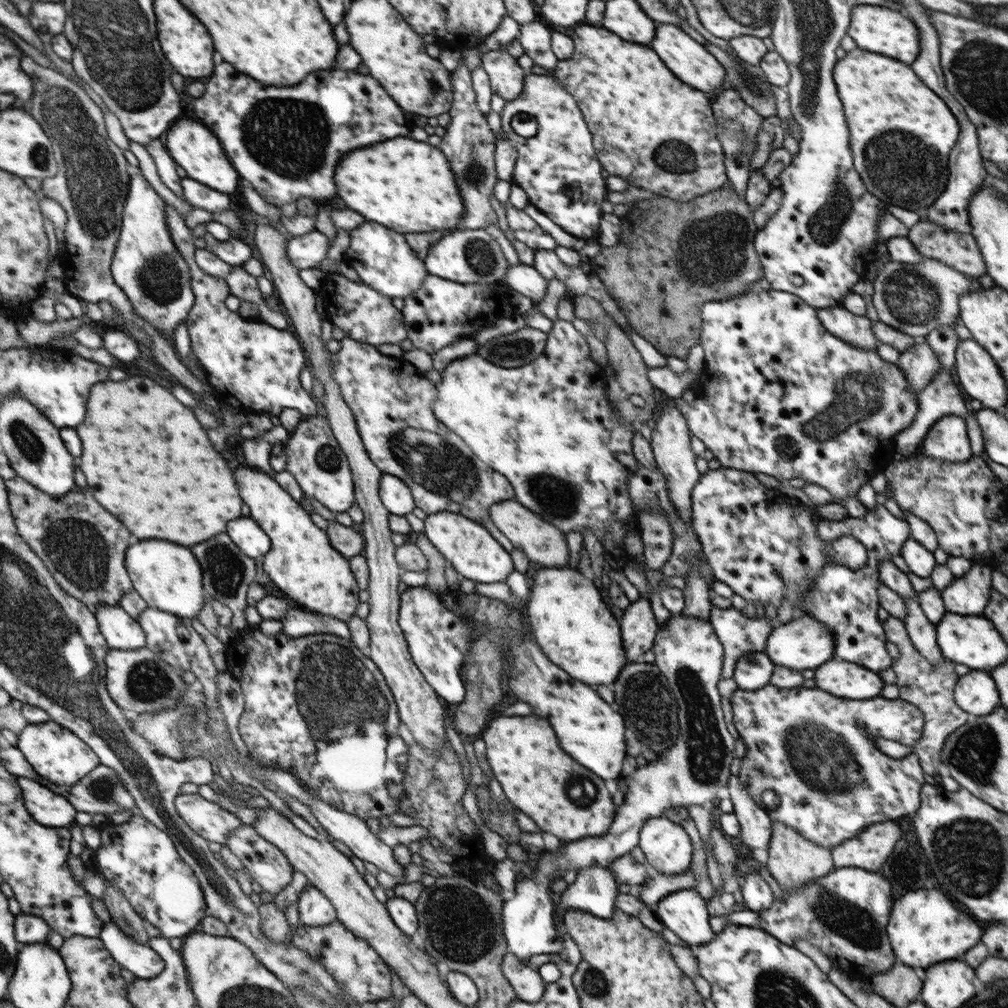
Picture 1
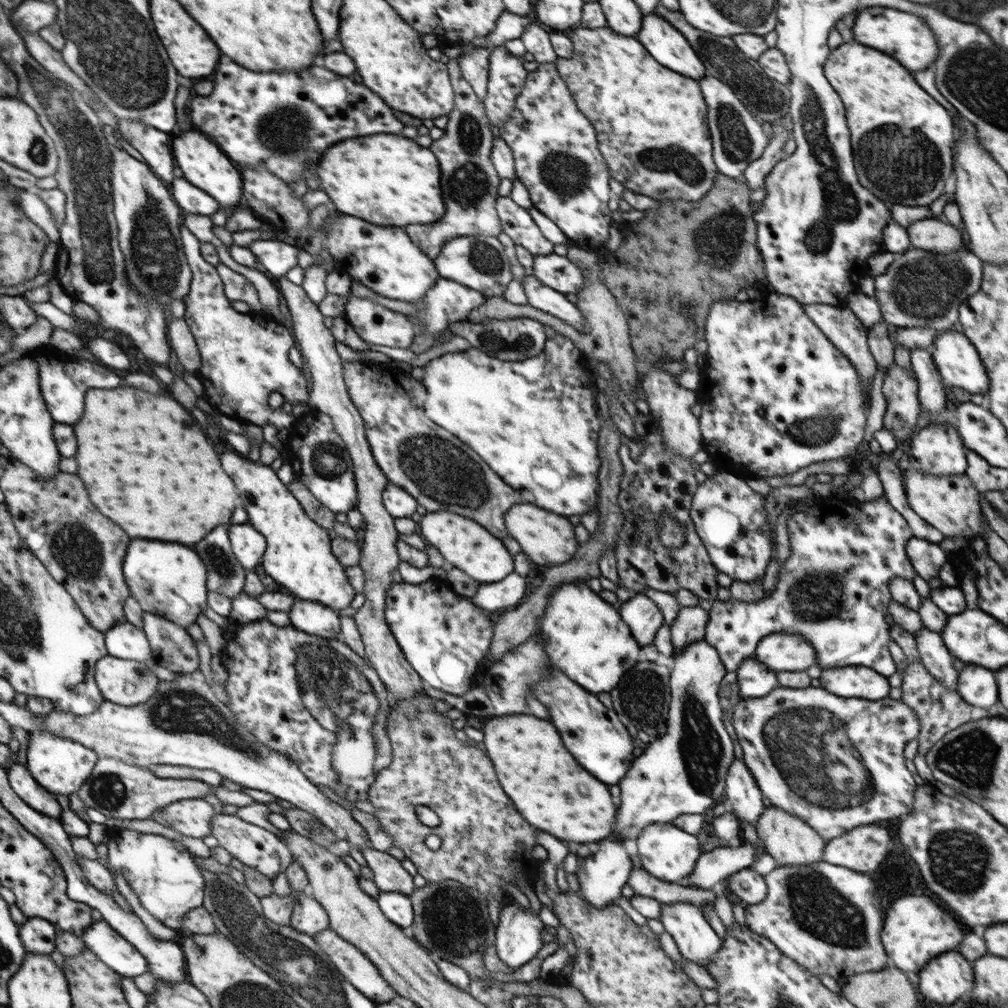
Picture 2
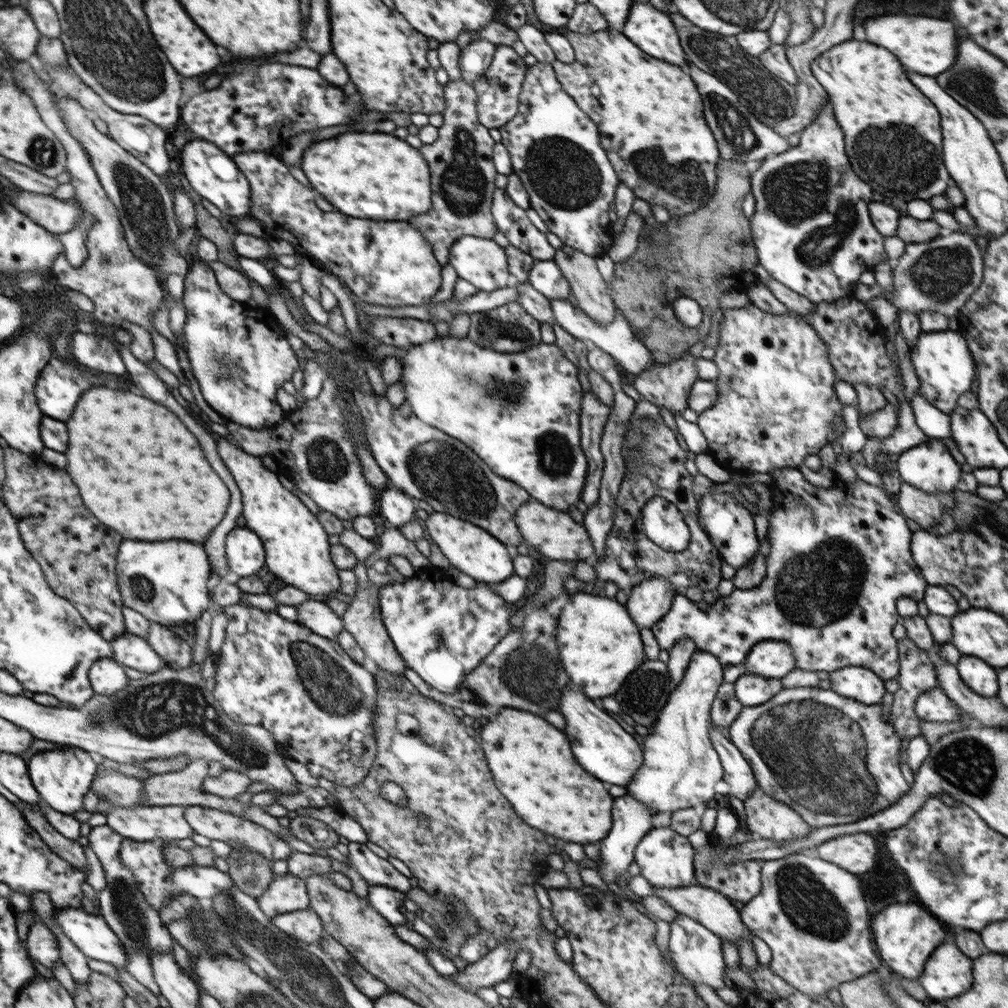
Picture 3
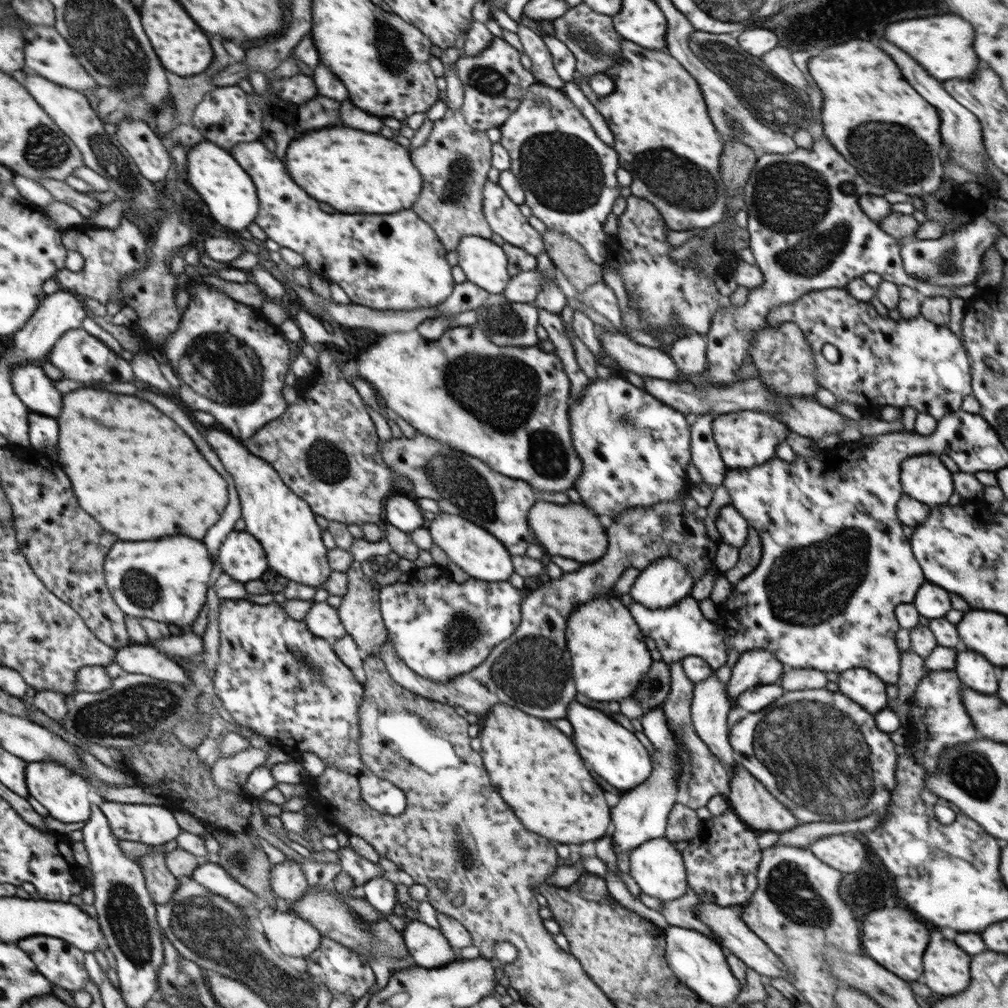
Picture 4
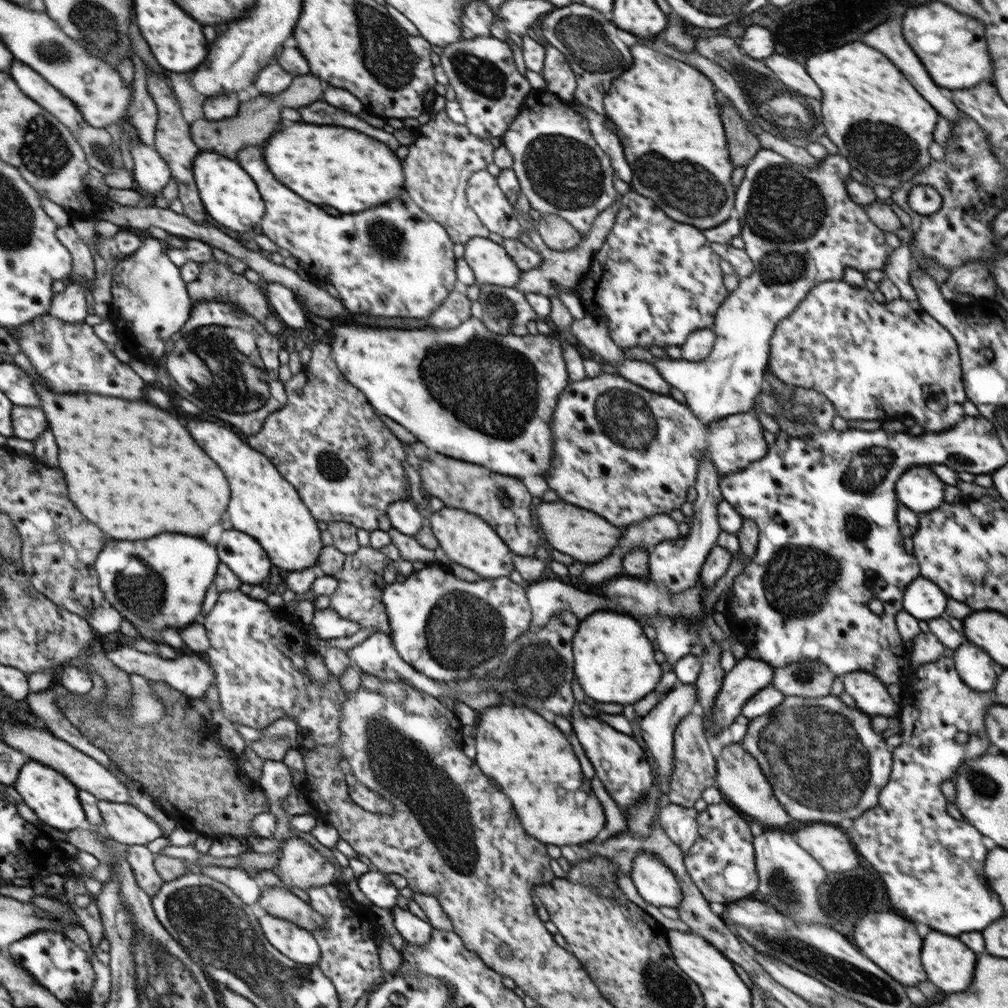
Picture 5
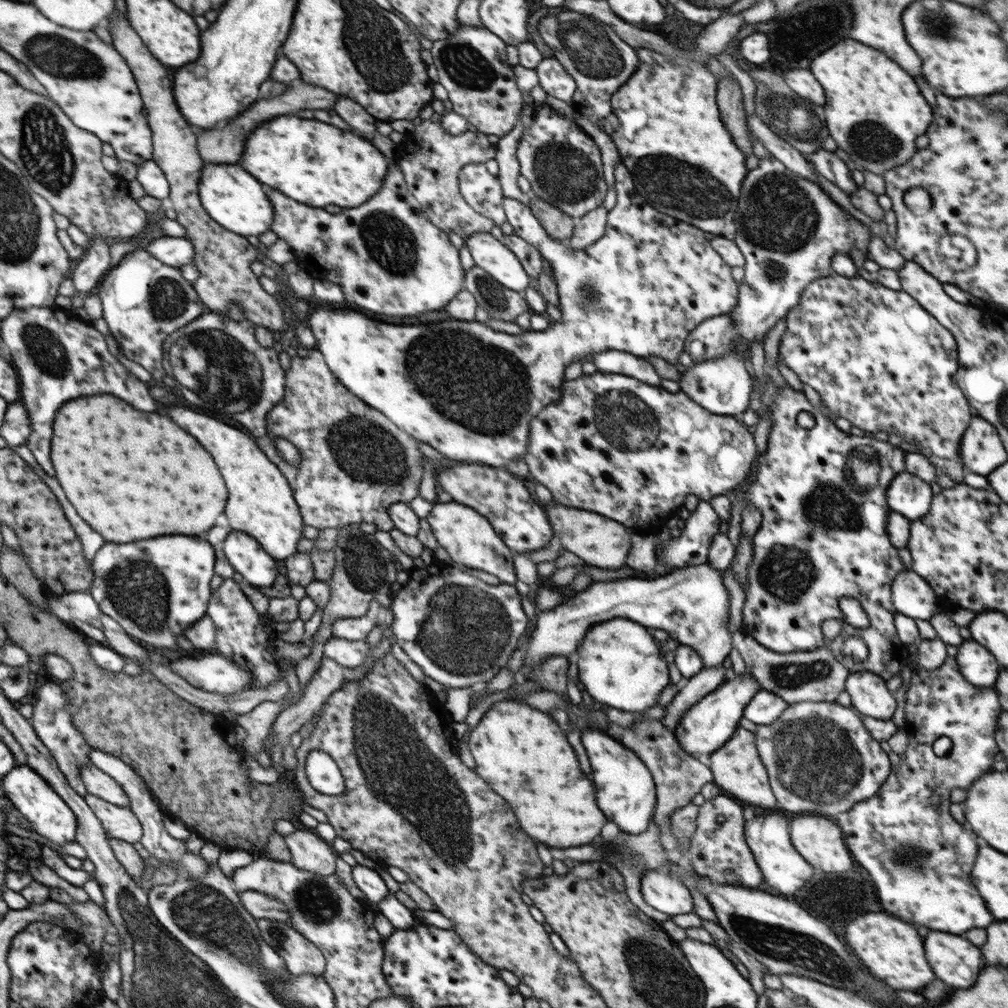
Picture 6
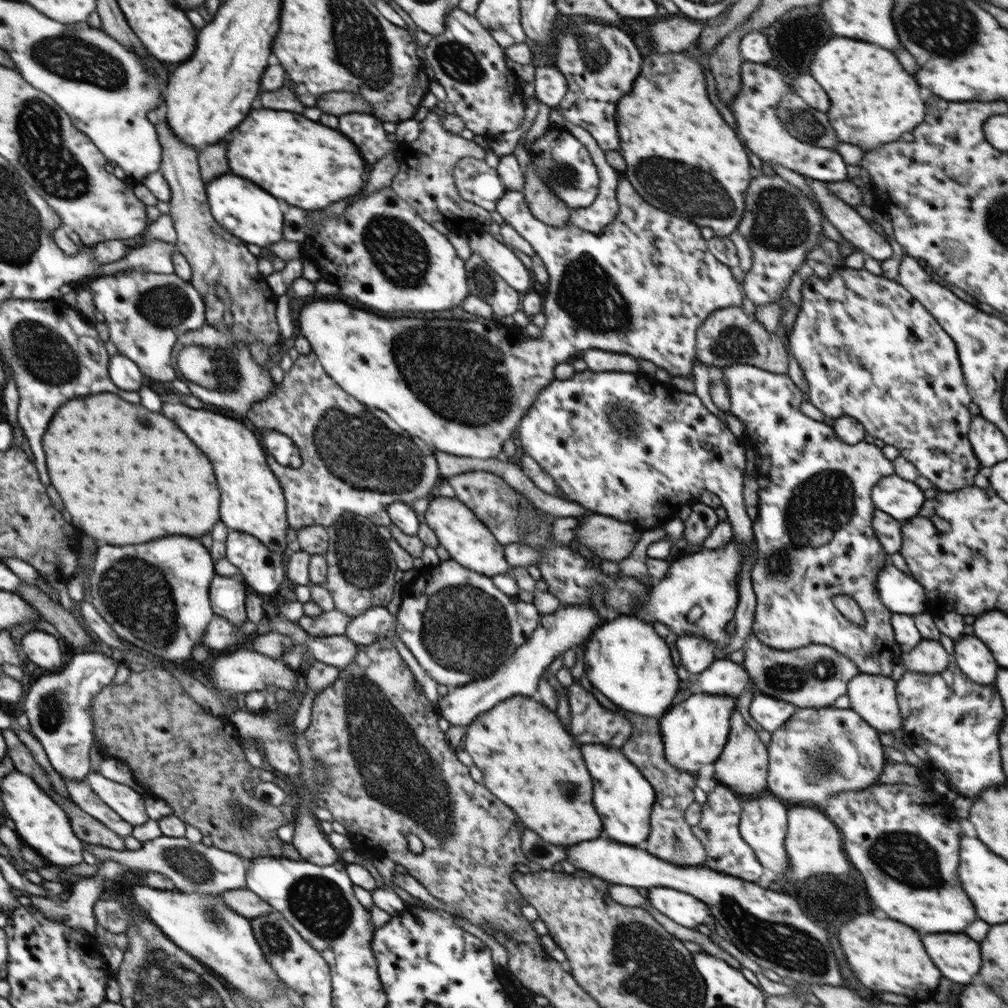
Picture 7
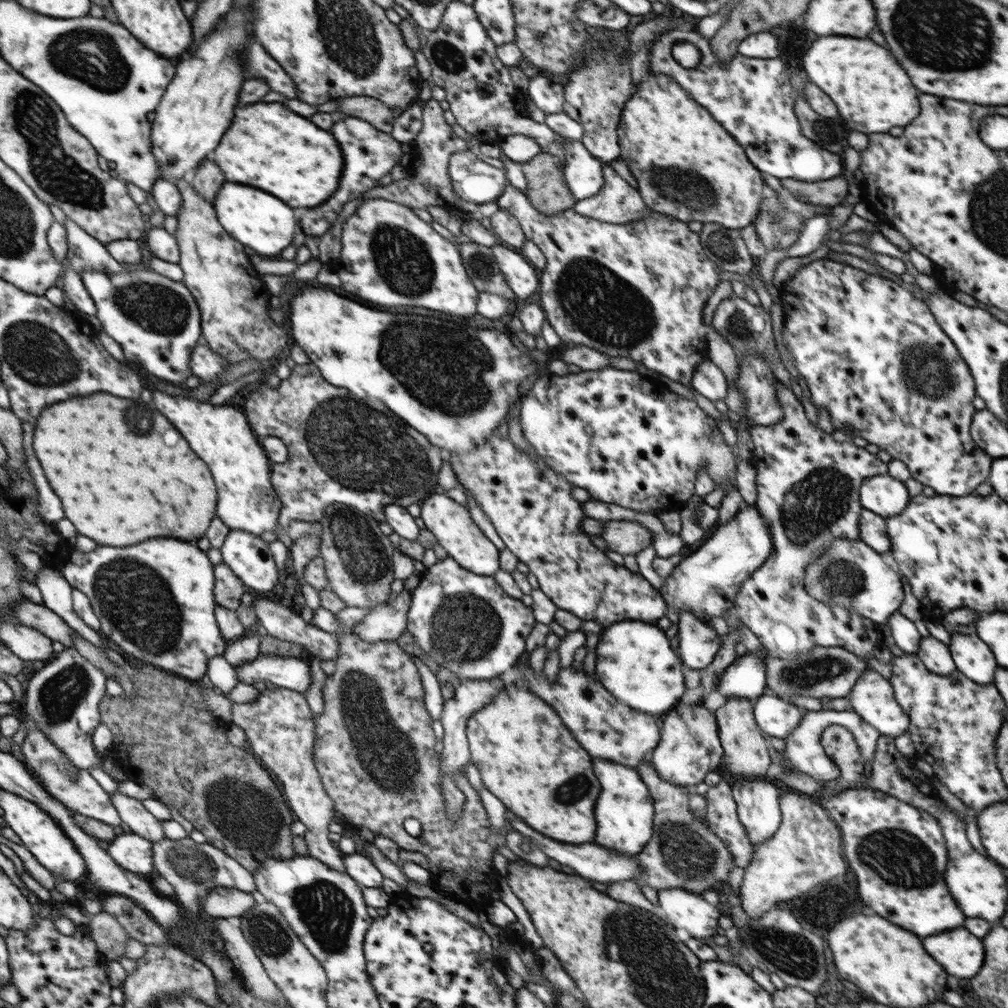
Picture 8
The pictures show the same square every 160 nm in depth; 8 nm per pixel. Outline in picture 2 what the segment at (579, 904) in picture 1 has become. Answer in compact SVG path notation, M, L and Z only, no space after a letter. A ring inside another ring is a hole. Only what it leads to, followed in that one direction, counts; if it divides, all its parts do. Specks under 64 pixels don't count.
M614 836L602 842L598 842L596 852L591 857L586 857L578 867L575 876L580 885L580 896L586 899L592 907L603 908L614 904L622 896L622 888L628 883L630 872L634 863L623 847L624 840L616 839Z

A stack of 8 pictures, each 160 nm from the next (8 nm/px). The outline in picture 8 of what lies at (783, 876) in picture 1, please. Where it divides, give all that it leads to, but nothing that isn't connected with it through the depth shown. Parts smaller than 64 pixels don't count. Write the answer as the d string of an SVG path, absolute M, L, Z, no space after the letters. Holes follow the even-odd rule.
M726 696L726 704L715 712L719 737L723 748L723 760L726 770L734 777L758 778L768 772L771 765L768 741L760 735L760 727L753 715L753 700Z

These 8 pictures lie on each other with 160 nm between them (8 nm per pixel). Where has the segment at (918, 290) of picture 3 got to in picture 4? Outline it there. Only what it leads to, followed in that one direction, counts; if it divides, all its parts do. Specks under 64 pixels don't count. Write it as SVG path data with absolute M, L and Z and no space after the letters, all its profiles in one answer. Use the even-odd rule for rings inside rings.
M980 214L958 230L937 239L920 240L915 236L906 236L901 239L901 259L905 273L917 278L920 282L945 288L975 284L977 272L981 272L984 253L994 246L996 239L1002 235L1005 234L997 224Z

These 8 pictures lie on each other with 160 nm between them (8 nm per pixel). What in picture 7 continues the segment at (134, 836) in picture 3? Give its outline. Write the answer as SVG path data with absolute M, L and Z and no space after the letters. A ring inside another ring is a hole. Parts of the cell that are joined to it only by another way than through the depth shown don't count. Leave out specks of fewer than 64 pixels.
M67 778L63 779L72 802L78 805L83 812L86 812L92 819L104 824L104 826L118 834L122 839L132 835L132 824L126 822L112 807L108 806L84 780L74 782Z

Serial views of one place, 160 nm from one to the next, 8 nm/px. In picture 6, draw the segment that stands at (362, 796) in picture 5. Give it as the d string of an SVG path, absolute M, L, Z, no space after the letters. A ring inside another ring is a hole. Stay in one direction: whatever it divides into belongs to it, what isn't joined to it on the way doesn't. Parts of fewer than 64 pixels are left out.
M311 750L306 756L306 777L312 788L325 795L340 795L345 790L345 778L335 760L323 750Z

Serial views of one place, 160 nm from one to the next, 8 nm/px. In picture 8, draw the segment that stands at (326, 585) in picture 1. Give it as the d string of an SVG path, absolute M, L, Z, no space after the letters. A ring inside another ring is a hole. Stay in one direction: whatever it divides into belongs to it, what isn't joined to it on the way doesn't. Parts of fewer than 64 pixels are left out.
M154 392L152 396L156 408L162 414L168 414L168 418L172 418L172 422L176 422L180 430L184 430L184 438L192 442L196 454L200 454L200 458L204 458L204 462L208 462L208 466L216 470L216 486L220 486L220 520L231 530L245 530L258 537L262 532L273 532L279 522L282 503L271 483L270 460L260 443L261 439L248 426L246 416L234 408L228 408L228 405L212 406L208 402L196 402L192 398L186 398L185 395L182 398Z

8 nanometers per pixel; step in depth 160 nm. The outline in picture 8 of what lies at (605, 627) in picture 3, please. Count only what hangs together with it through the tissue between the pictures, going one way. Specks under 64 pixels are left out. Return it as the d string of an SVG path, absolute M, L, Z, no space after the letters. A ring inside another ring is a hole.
M618 621L603 629L594 649L597 658L595 674L599 677L602 686L620 702L646 714L659 716L672 709L680 702L686 687L684 666L682 660L678 658L678 652L674 652L670 646L670 637L671 633L664 632L656 624L642 621Z

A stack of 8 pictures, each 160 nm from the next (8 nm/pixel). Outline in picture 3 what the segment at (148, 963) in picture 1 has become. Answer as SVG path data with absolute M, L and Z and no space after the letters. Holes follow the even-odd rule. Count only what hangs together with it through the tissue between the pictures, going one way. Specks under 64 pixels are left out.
M59 908L53 912L55 923L88 959L106 962L116 969L126 969L126 950L119 935L111 929L106 919L101 915L88 913L83 908Z

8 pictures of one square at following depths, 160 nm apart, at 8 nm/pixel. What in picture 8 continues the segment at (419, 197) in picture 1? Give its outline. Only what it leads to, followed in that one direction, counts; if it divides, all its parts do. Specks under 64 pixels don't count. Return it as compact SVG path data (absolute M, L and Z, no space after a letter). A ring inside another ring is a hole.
M272 102L272 104L252 104L246 108L234 110L232 126L222 136L220 146L216 148L214 162L222 168L226 180L240 182L240 184L252 184L276 198L280 198L284 204L292 208L312 208L328 200L336 190L344 168L344 158L338 142L334 136L316 124L296 116L286 106Z

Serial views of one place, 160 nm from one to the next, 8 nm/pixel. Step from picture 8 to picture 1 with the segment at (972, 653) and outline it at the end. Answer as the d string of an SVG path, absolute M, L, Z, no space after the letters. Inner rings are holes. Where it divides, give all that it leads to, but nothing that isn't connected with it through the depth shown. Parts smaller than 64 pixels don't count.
M971 670L966 675L959 676L954 698L962 710L976 716L990 714L1000 704L994 680L980 670Z

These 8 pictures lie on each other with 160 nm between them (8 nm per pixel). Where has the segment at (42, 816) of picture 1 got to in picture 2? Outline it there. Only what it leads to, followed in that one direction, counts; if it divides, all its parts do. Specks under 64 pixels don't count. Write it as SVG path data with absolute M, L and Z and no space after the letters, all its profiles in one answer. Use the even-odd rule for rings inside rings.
M13 763L7 769L8 780L13 791L36 812L60 819L62 807L56 797L40 785L24 765Z

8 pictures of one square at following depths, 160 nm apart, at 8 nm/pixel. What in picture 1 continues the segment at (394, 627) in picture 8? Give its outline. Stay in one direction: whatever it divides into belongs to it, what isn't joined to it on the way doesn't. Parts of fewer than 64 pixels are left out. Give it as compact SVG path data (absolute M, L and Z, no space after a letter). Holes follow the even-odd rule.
M295 605L290 606L281 623L283 624L281 632L292 638L308 634L335 634L340 638L351 639L350 629L345 622Z

